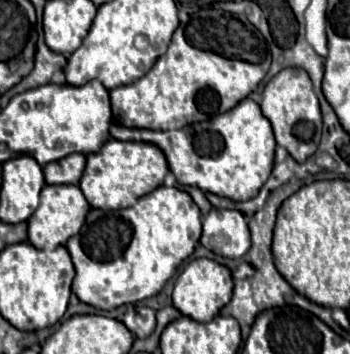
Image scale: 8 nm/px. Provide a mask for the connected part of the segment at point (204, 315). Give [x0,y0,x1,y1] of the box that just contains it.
[172,258,232,322]

